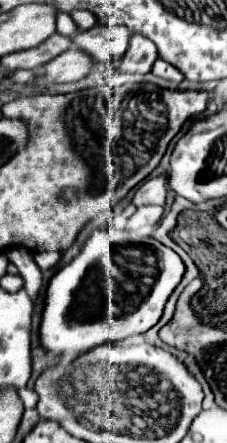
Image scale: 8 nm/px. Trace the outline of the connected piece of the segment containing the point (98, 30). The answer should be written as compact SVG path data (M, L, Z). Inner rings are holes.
M95 25L93 29L79 31L73 37L75 47L83 47L95 61L107 63L121 59L129 47L131 29L123 25Z

